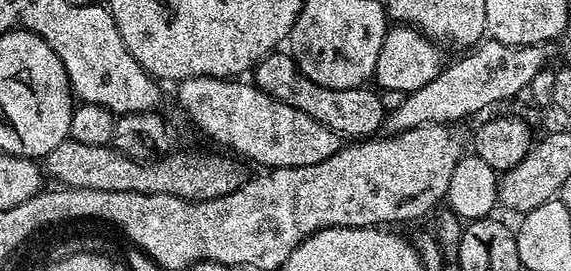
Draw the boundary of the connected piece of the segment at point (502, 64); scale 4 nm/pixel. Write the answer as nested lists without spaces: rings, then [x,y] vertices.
[[[487,38],[473,48],[471,55],[463,57],[459,63],[443,66],[441,73],[428,85],[409,92],[403,103],[398,103],[387,114],[384,127],[387,132],[401,133],[417,127],[449,124],[449,119],[470,115],[481,107],[502,103],[513,95],[529,88],[533,77],[547,66],[546,55],[541,46],[513,47]]]

